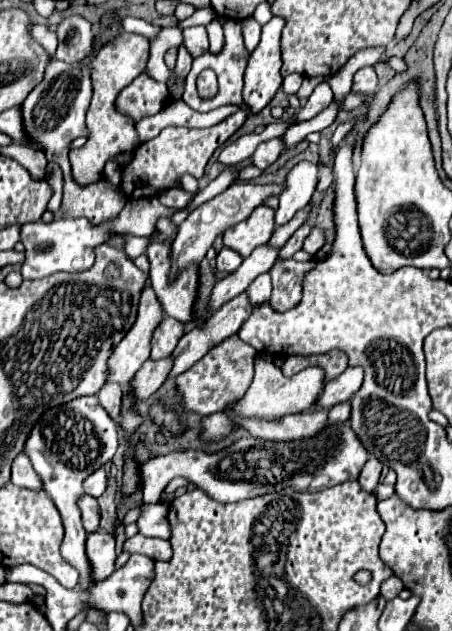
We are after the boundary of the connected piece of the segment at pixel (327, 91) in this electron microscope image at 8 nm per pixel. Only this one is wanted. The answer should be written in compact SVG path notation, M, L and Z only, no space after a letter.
M324 80L324 82L320 82L320 84L314 88L314 92L312 92L310 98L308 98L308 106L302 108L302 112L298 114L296 122L298 122L298 120L308 120L308 118L320 114L324 108L328 108L330 102L332 102L332 88L330 88L330 84Z

